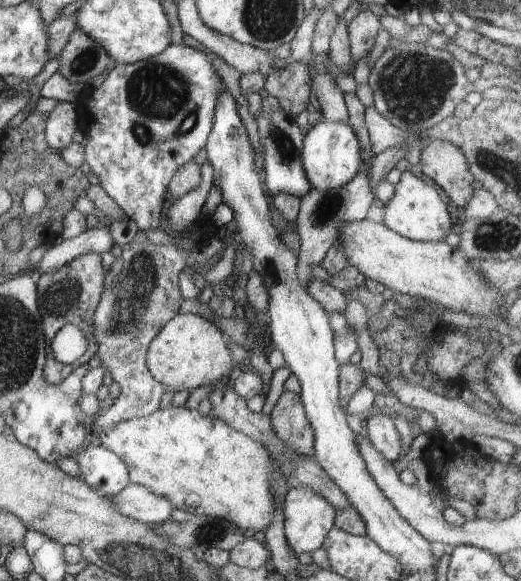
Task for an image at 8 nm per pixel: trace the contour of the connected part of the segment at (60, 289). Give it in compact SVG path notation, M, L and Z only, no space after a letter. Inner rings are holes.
M86 253L78 258L72 260L68 264L65 264L58 271L53 273L46 273L41 275L37 281L37 295L38 295L38 306L40 307L41 323L43 324L43 333L46 334L45 340L52 340L56 333L65 324L71 324L77 326L82 330L82 332L87 336L88 348L87 351L73 362L72 366L69 364L62 364L61 362L54 361L50 362L50 352L48 352L48 362L46 361L45 367L43 368L44 376L50 384L60 383L65 376L71 373L71 367L79 367L80 365L86 365L88 361L97 354L98 343L96 339L93 338L93 316L95 315L95 310L97 304L100 300L100 295L102 294L102 282L105 281L105 270L102 267L101 254L98 253Z

